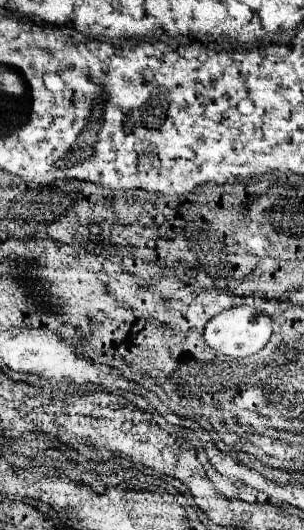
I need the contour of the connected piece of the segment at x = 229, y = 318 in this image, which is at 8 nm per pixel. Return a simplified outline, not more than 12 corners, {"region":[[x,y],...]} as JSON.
{"region":[[229,307],[205,327],[211,349],[251,357],[273,333],[271,315]]}

